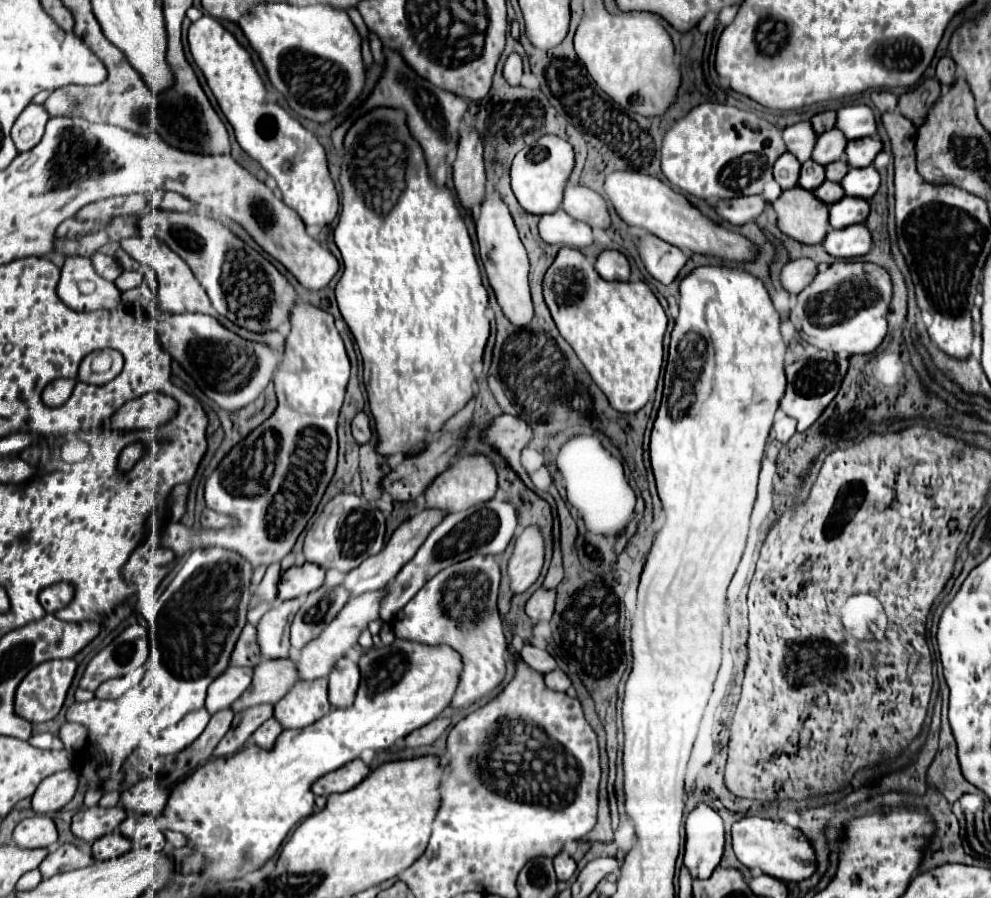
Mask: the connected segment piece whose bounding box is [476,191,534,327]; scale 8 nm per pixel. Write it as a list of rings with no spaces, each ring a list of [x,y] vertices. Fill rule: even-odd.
[[[488,191],[484,203],[480,205],[480,215],[476,219],[476,235],[478,235],[480,257],[486,269],[488,283],[496,293],[496,301],[502,307],[502,313],[516,327],[524,327],[534,317],[534,307],[528,287],[528,257],[514,227],[512,215],[496,191]]]

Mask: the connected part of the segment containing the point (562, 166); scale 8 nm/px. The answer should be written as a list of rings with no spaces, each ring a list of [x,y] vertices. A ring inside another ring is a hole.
[[[544,135],[532,147],[522,149],[512,163],[512,191],[524,211],[534,215],[552,213],[562,205],[564,185],[574,169],[574,149],[558,135]]]

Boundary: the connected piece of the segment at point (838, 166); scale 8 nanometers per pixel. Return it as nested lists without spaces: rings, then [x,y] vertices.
[[[834,161],[834,163],[830,163],[830,165],[826,167],[826,179],[828,179],[828,181],[840,183],[846,173],[848,173],[848,163],[846,163],[846,161]]]

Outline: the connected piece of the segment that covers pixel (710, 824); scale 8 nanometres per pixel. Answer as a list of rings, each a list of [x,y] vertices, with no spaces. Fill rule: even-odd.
[[[704,803],[696,805],[686,819],[684,865],[690,869],[692,877],[706,879],[720,863],[722,851],[724,851],[724,821],[712,807]]]

